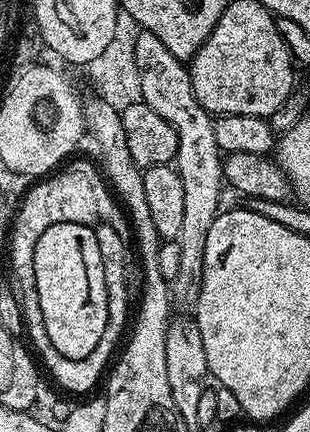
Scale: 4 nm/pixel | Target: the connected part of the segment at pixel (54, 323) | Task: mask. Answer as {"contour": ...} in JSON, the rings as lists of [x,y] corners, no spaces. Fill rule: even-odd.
{"contour":[[[59,222],[46,228],[46,232],[42,232],[42,236],[38,236],[38,244],[34,248],[34,280],[38,284],[38,304],[42,304],[42,320],[46,324],[46,336],[50,336],[50,344],[54,344],[54,348],[58,348],[58,352],[62,352],[62,356],[67,358],[82,360],[84,356],[90,356],[90,352],[97,347],[98,340],[101,340],[107,324],[106,276],[102,276],[102,256],[98,252],[95,229],[73,222]]]}

